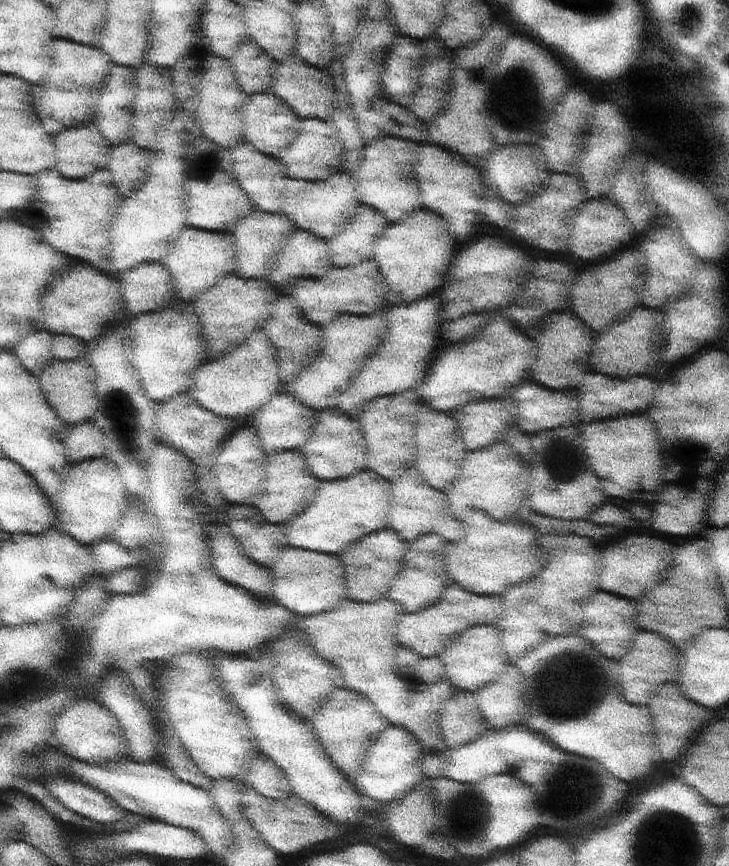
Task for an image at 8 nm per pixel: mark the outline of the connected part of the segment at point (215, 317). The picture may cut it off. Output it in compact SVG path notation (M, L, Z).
M224 278L222 282L218 282L218 286L211 286L199 296L199 300L195 303L194 313L198 314L198 320L202 322L203 338L206 338L206 360L218 358L222 354L232 354L238 344L248 342L252 338L252 334L258 328L264 328L264 324L268 322L270 314L272 314L272 304L269 299L280 296L281 291L276 288L276 294L273 295L271 284L266 278L248 279L248 278Z

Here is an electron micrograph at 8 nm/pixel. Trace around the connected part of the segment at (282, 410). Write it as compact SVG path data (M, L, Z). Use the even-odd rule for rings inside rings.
M288 393L274 394L274 398L270 398L270 402L266 402L266 406L262 406L262 410L258 410L258 414L253 414L253 419L248 420L248 427L258 432L260 443L266 452L273 451L292 451L300 450L300 446L304 446L304 430L312 430L316 426L316 412L318 410L307 406L298 400L296 396Z

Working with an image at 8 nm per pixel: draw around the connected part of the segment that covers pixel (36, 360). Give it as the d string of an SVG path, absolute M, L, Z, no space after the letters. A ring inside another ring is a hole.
M46 330L28 333L12 352L21 360L21 365L31 373L40 372L53 356L52 334Z

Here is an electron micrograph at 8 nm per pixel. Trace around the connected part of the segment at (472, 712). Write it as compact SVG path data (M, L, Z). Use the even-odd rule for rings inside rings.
M474 692L448 696L444 709L441 733L450 750L476 742L493 731L482 715Z

